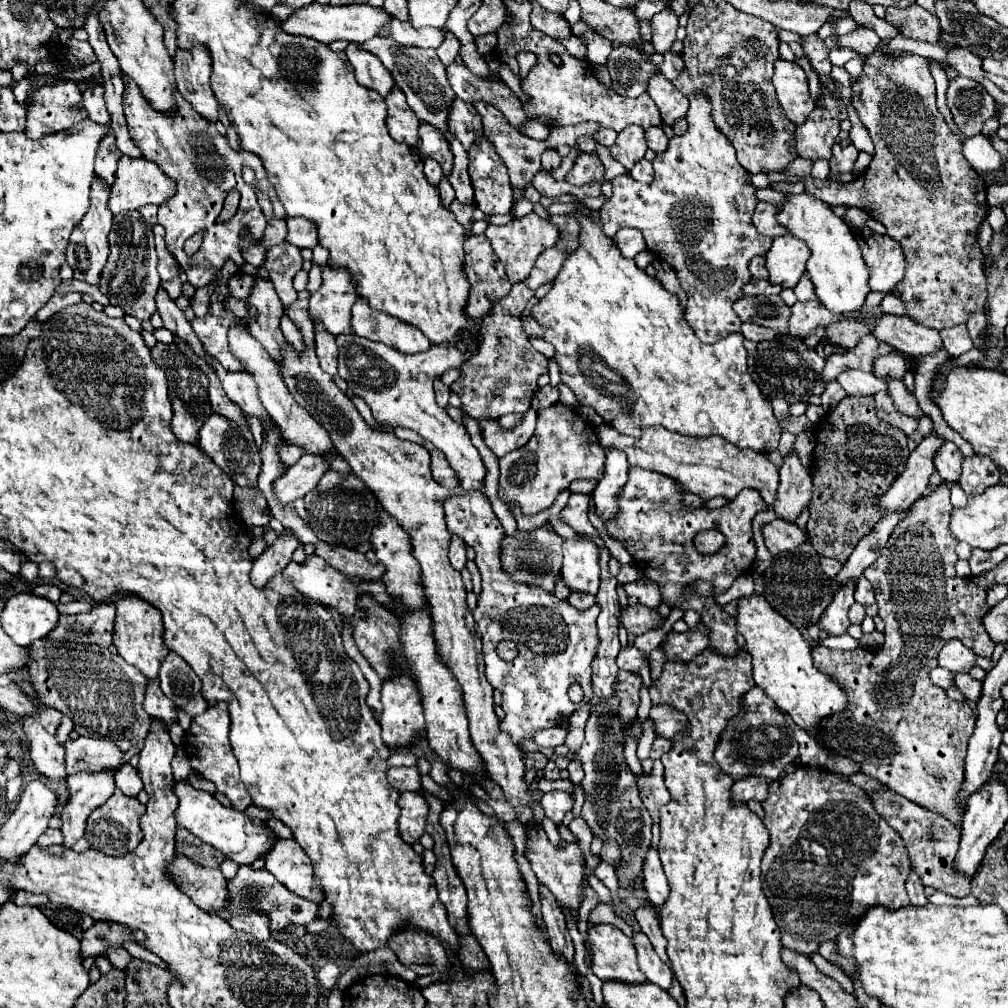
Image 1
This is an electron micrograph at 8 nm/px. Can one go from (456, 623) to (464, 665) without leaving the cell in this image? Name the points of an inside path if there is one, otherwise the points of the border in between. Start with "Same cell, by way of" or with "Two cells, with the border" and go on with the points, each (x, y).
Same cell, by way of (459, 646)

